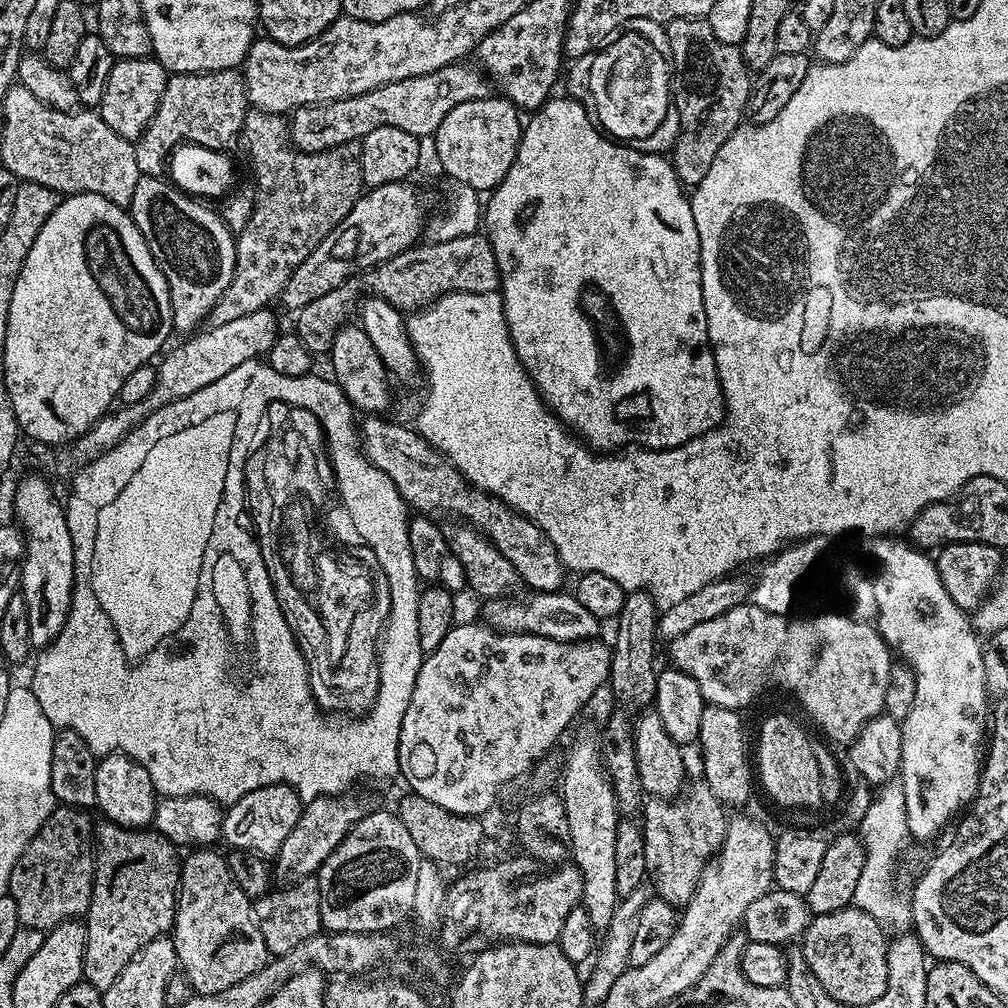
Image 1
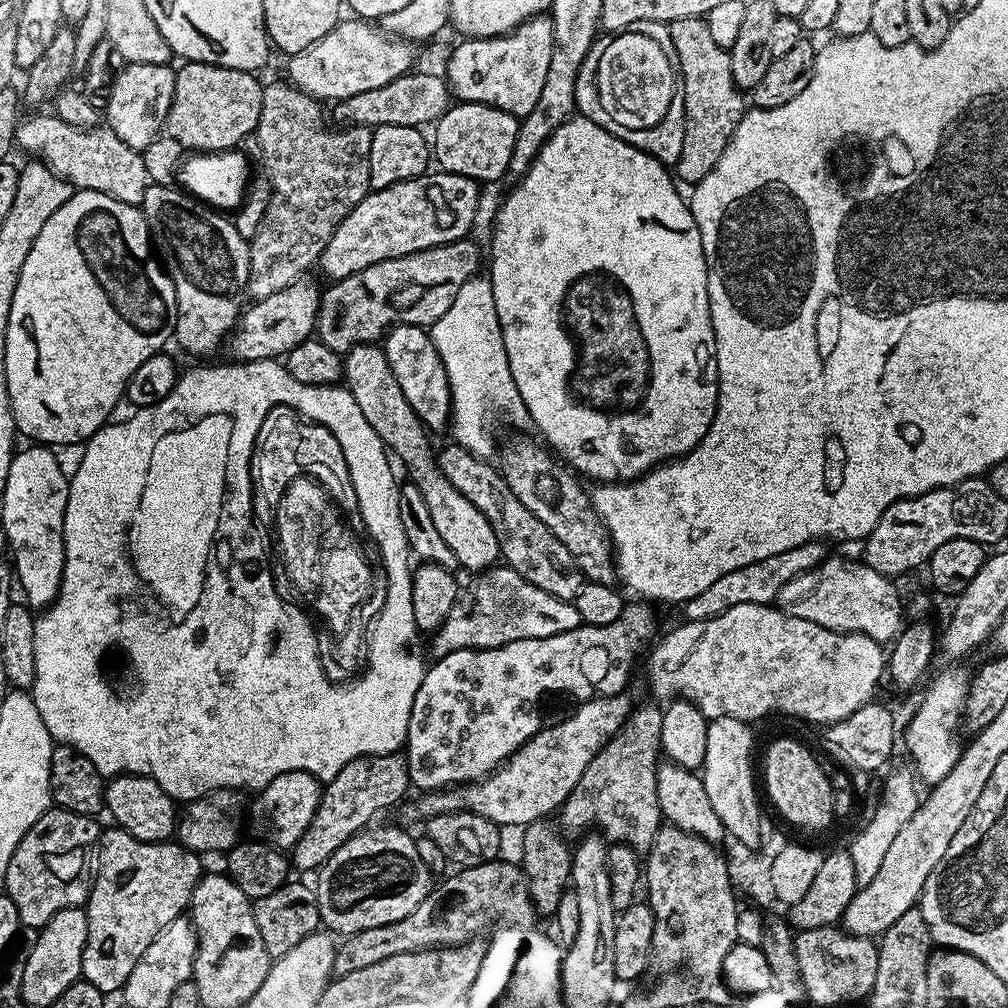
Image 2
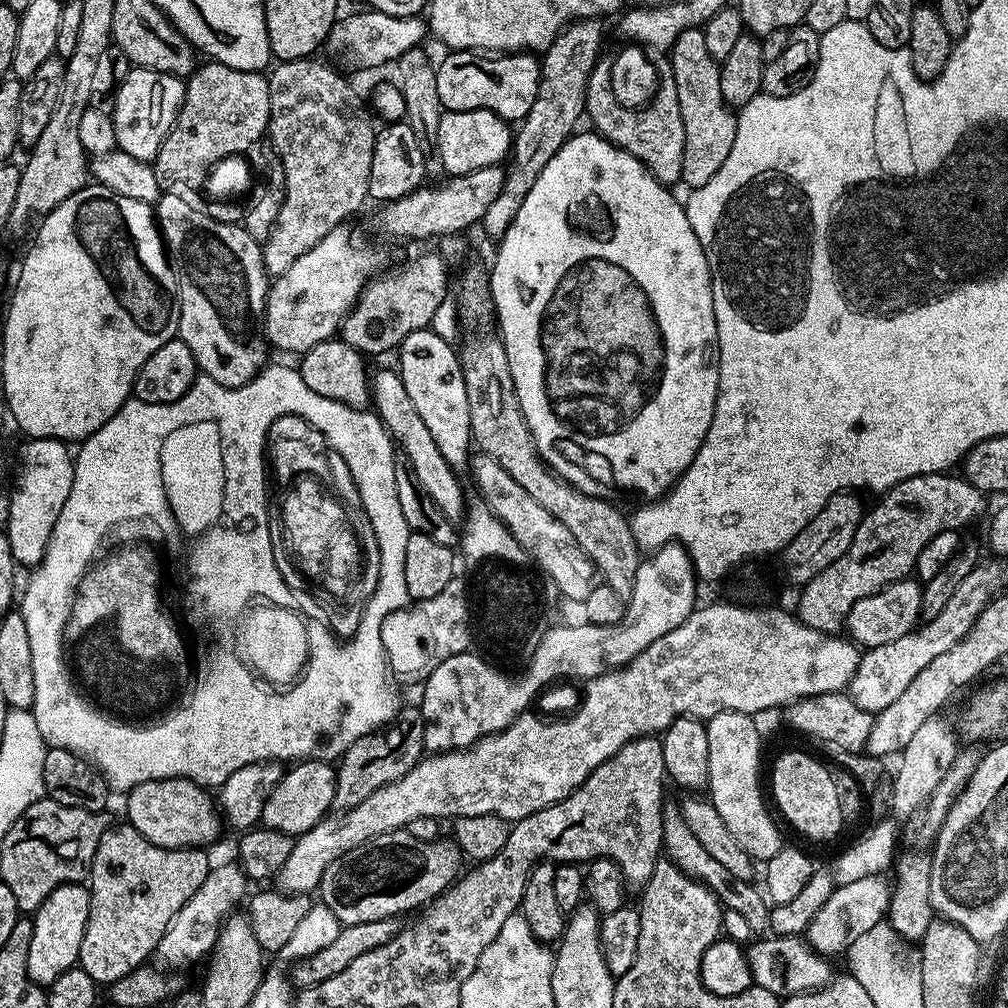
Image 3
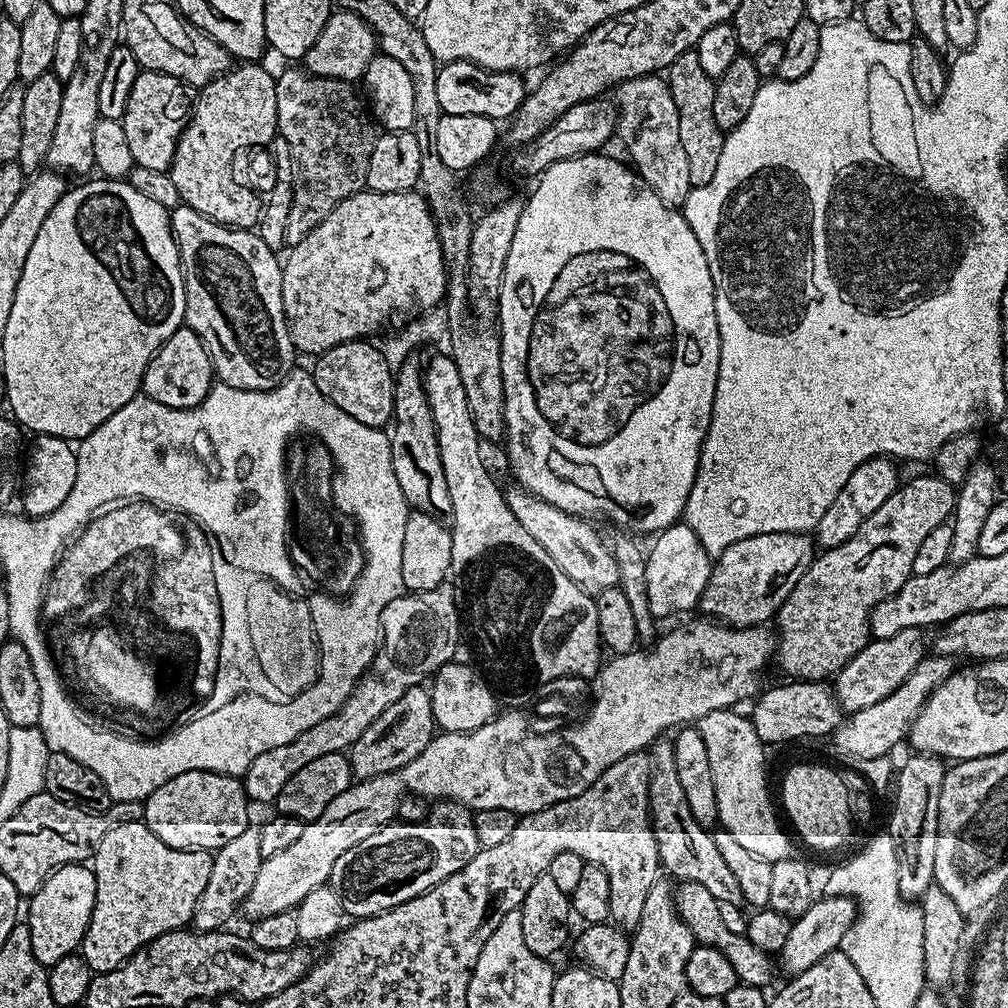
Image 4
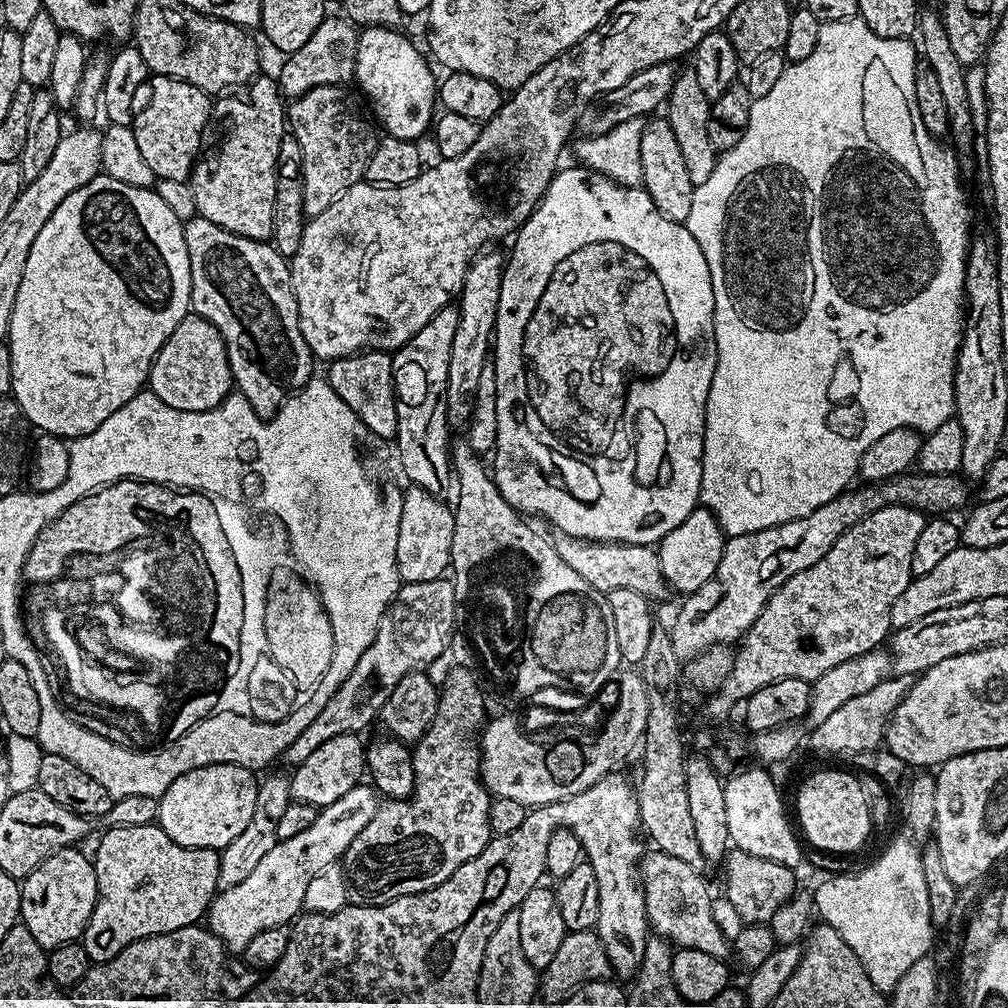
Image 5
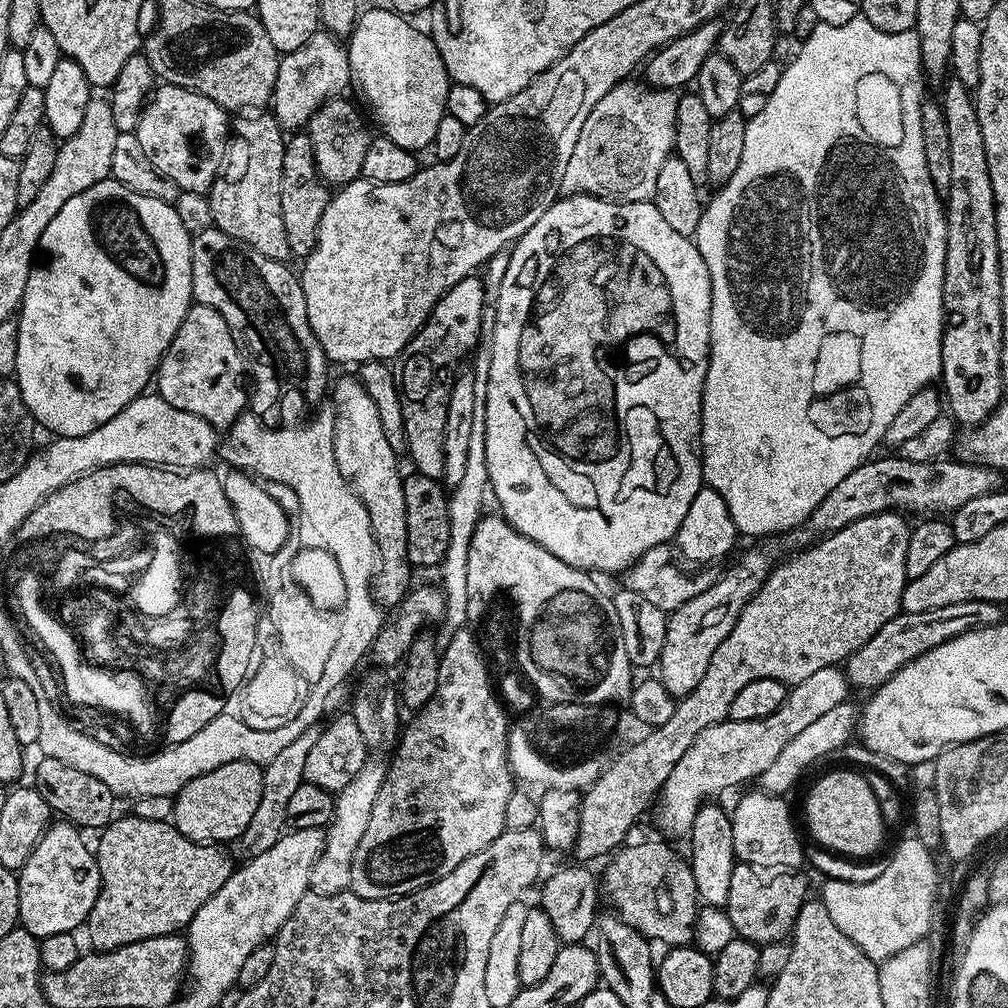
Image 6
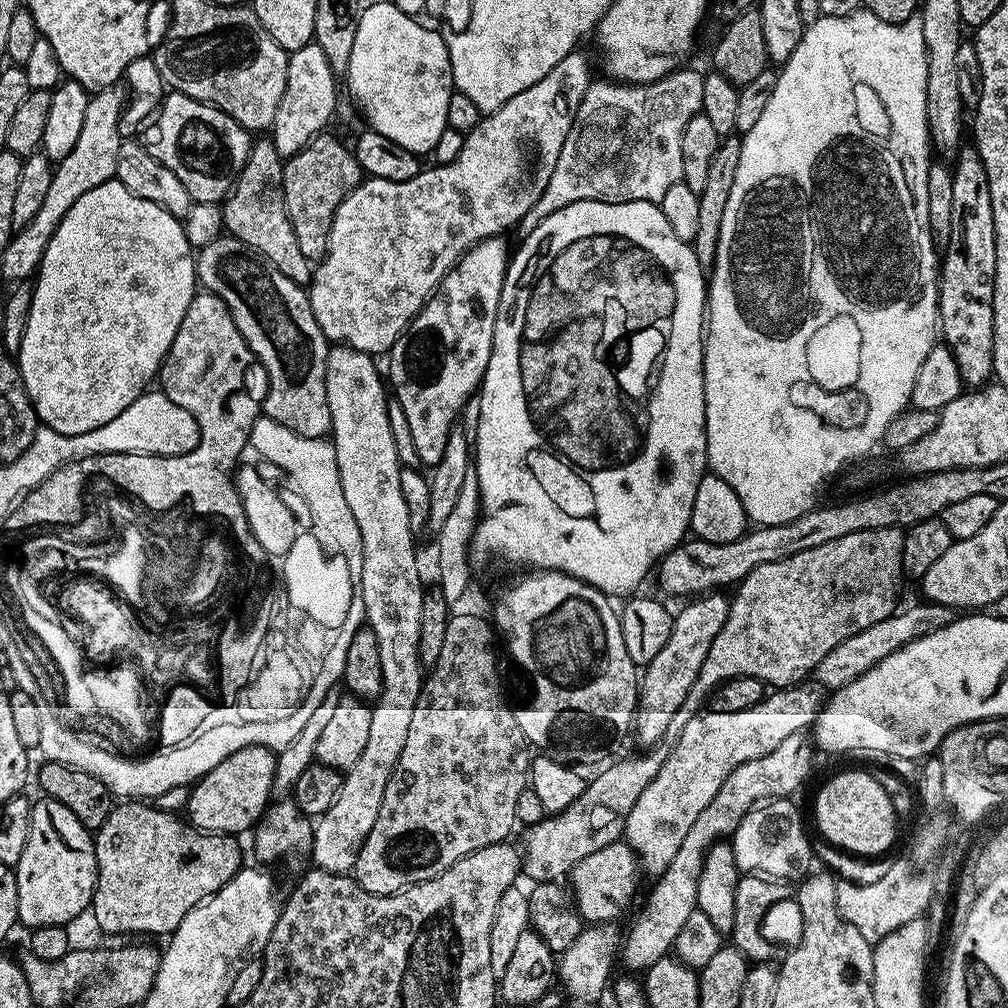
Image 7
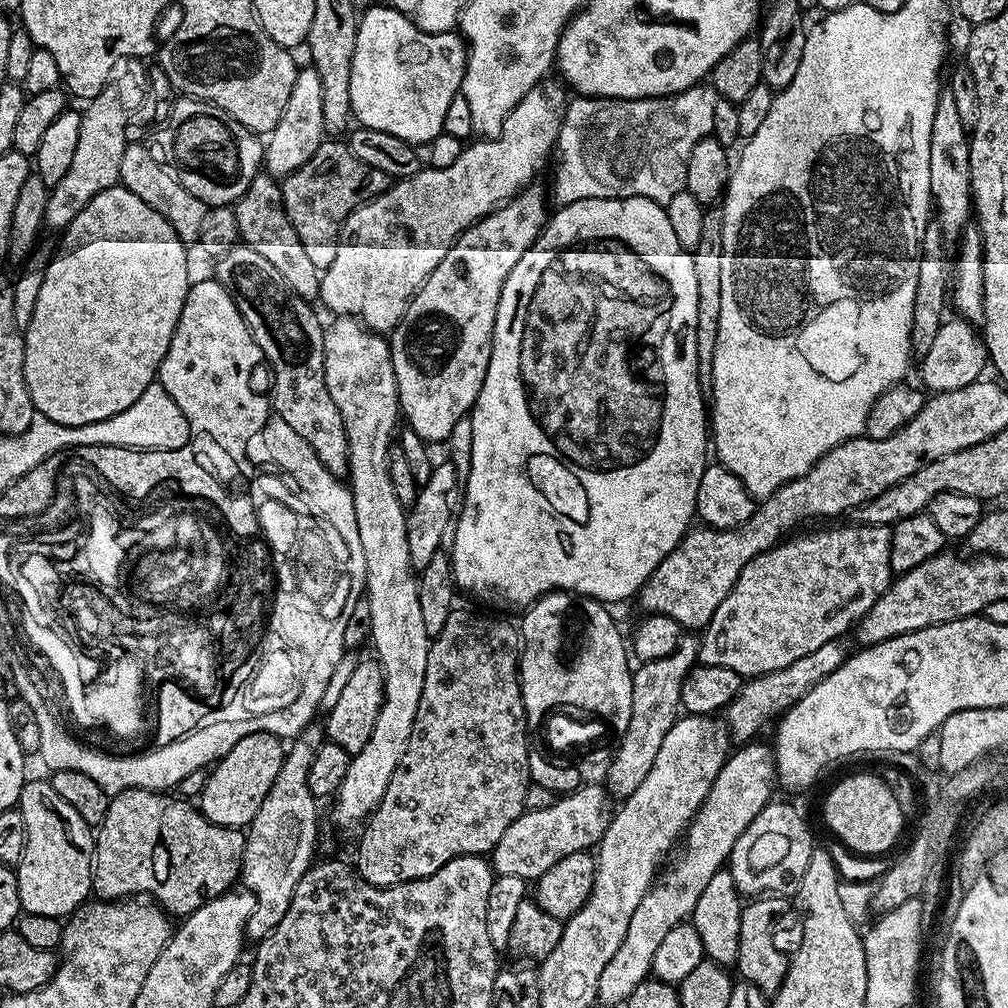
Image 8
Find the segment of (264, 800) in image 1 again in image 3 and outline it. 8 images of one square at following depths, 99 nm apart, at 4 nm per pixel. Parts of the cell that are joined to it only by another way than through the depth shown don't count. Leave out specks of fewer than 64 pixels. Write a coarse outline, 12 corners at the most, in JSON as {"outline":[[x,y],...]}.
{"outline":[[293,763],[270,790],[263,827],[295,838],[329,815],[336,768]]}

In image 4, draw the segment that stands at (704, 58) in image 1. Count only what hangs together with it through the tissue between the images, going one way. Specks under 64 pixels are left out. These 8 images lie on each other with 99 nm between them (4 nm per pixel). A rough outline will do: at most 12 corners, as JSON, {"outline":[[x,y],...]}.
{"outline":[[695,50],[666,69],[693,188],[718,170],[716,81]]}

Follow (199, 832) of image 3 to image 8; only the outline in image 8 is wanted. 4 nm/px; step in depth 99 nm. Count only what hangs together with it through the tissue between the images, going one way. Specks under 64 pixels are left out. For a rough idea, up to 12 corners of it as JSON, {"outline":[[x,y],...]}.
{"outline":[[246,734],[216,761],[198,798],[210,822],[251,824],[285,741]]}

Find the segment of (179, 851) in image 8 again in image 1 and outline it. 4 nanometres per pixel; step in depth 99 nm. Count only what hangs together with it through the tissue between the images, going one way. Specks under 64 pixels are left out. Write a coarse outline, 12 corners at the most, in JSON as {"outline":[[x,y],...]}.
{"outline":[[155,830],[94,832],[83,979],[114,986],[171,933],[182,856]]}

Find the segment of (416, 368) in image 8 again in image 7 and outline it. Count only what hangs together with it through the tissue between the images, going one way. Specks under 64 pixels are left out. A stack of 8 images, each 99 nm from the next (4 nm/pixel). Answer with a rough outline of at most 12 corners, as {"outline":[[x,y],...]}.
{"outline":[[503,235],[465,252],[387,353],[421,465],[494,346]]}

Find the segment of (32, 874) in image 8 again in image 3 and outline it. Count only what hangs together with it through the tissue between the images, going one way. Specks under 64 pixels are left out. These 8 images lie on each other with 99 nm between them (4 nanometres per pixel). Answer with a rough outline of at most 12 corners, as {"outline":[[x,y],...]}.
{"outline":[[63,884],[31,917],[26,966],[47,986],[77,967],[92,893]]}

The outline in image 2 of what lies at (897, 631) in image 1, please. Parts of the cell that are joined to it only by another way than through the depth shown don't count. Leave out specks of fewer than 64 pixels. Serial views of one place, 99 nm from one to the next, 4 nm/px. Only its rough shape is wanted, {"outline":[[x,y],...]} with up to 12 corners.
{"outline":[[969,673],[932,680],[902,740],[915,775],[942,782],[958,762]]}

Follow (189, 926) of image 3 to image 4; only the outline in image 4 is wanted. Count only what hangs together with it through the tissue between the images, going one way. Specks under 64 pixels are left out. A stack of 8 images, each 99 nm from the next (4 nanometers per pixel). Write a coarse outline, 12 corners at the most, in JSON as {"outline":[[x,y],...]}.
{"outline":[[249,826],[215,849],[192,915],[218,932],[258,878],[260,833]]}

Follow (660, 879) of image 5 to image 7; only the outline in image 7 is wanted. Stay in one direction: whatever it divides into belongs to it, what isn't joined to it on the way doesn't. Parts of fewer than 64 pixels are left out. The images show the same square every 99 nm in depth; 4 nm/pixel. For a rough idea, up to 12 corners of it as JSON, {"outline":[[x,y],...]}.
{"outline":[[617,842],[570,873],[581,919],[619,921],[636,896],[637,853]]}

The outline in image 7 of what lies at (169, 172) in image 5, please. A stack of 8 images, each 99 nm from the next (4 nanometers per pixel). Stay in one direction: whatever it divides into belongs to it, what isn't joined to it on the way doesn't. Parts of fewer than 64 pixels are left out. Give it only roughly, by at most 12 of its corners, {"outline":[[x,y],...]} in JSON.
{"outline":[[169,91],[142,143],[193,201],[220,204],[254,140]]}

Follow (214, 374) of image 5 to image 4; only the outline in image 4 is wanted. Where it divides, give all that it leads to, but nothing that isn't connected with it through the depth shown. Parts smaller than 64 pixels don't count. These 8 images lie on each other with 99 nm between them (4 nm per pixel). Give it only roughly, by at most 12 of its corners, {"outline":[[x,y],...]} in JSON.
{"outline":[[181,326],[149,362],[142,392],[193,408],[213,383],[212,359]]}

